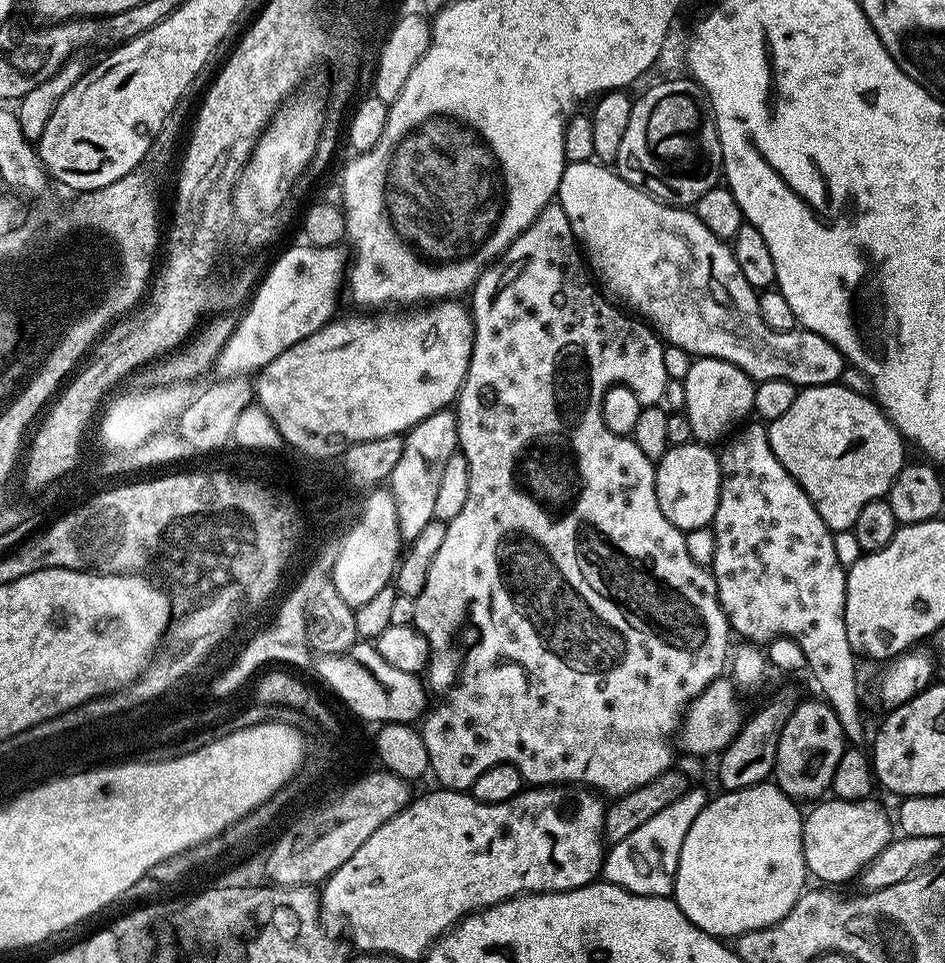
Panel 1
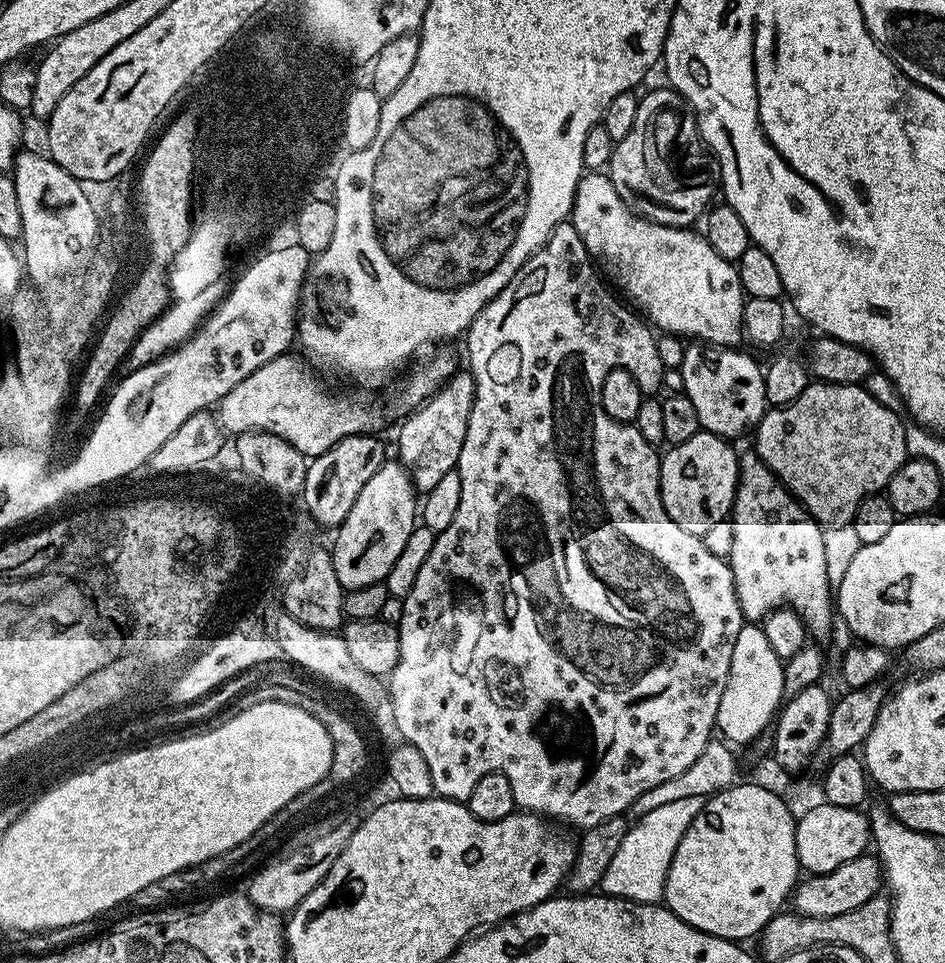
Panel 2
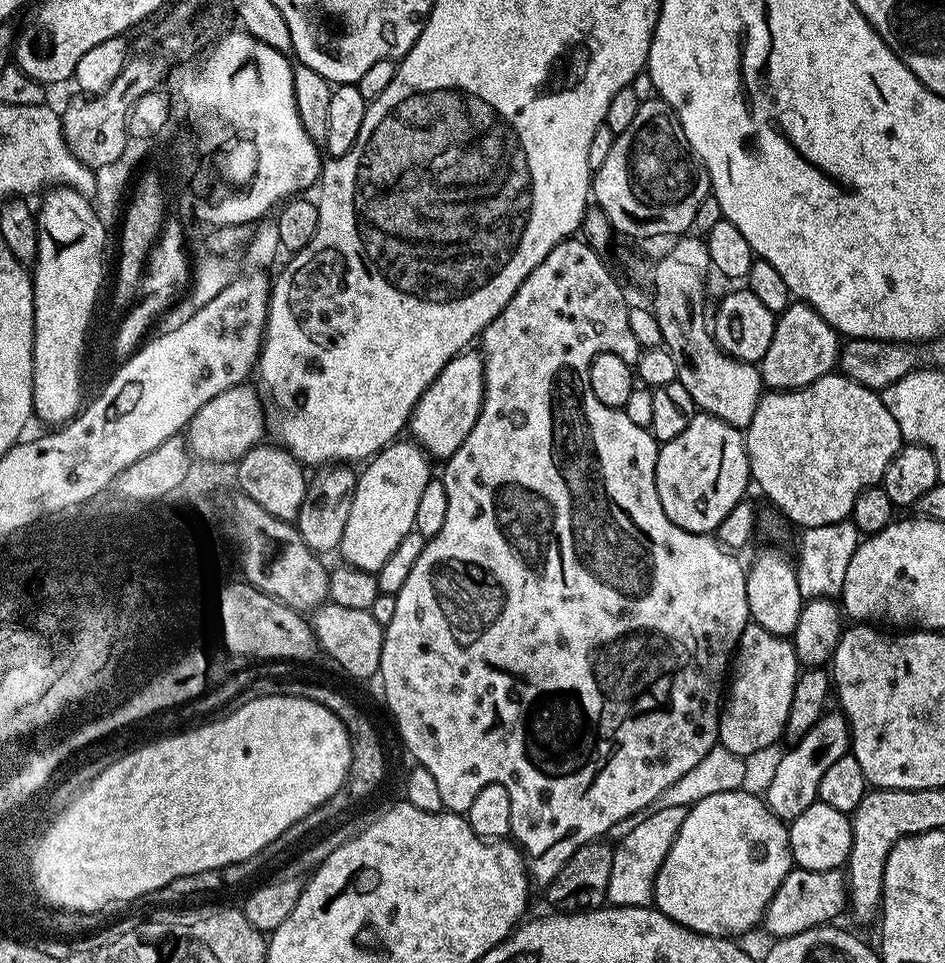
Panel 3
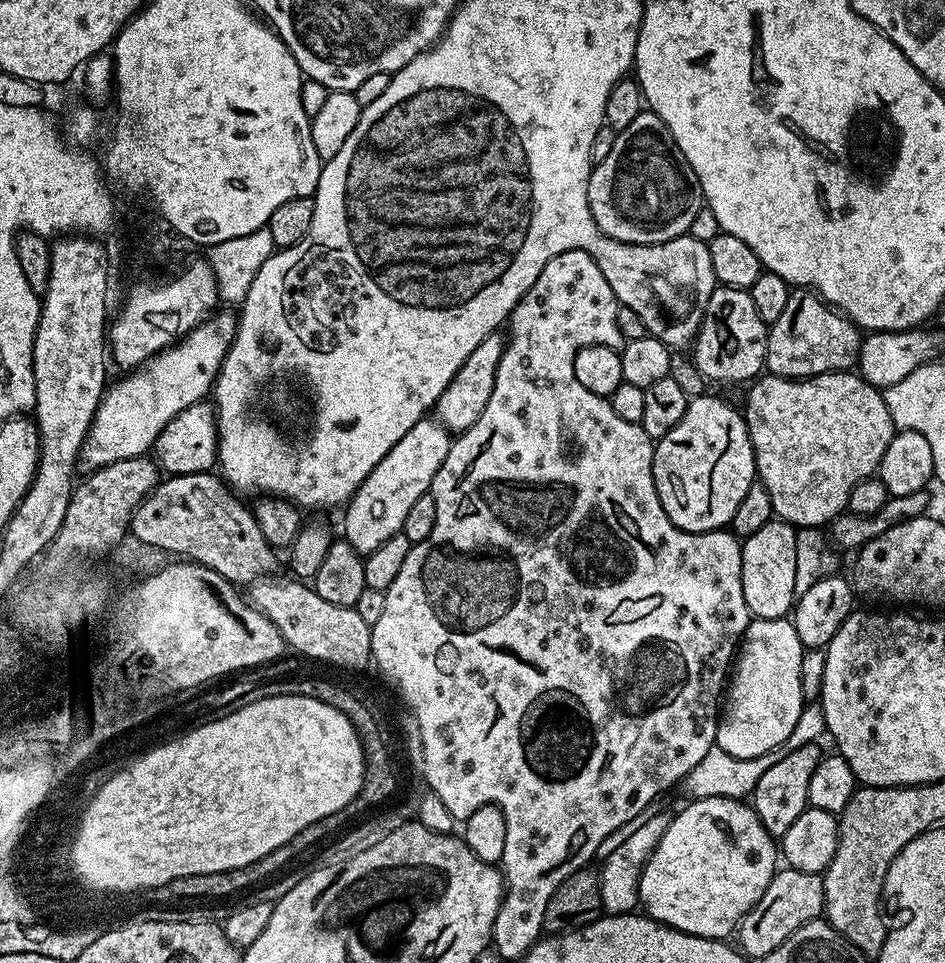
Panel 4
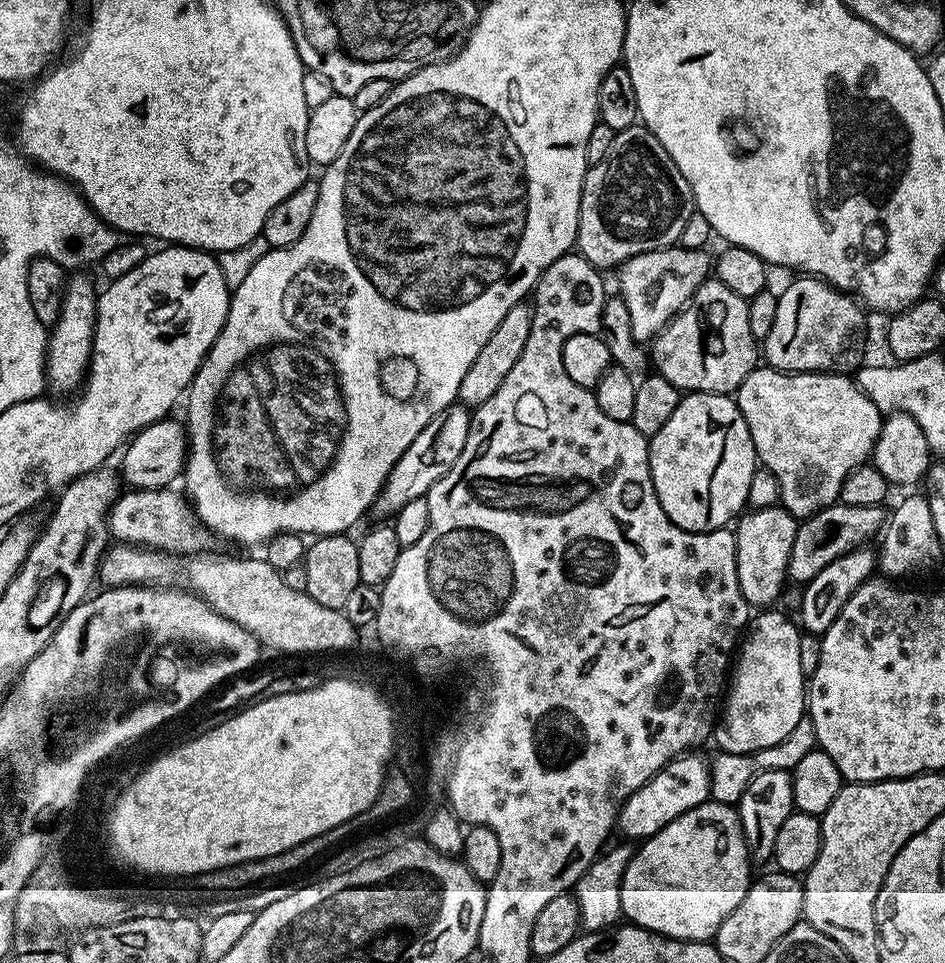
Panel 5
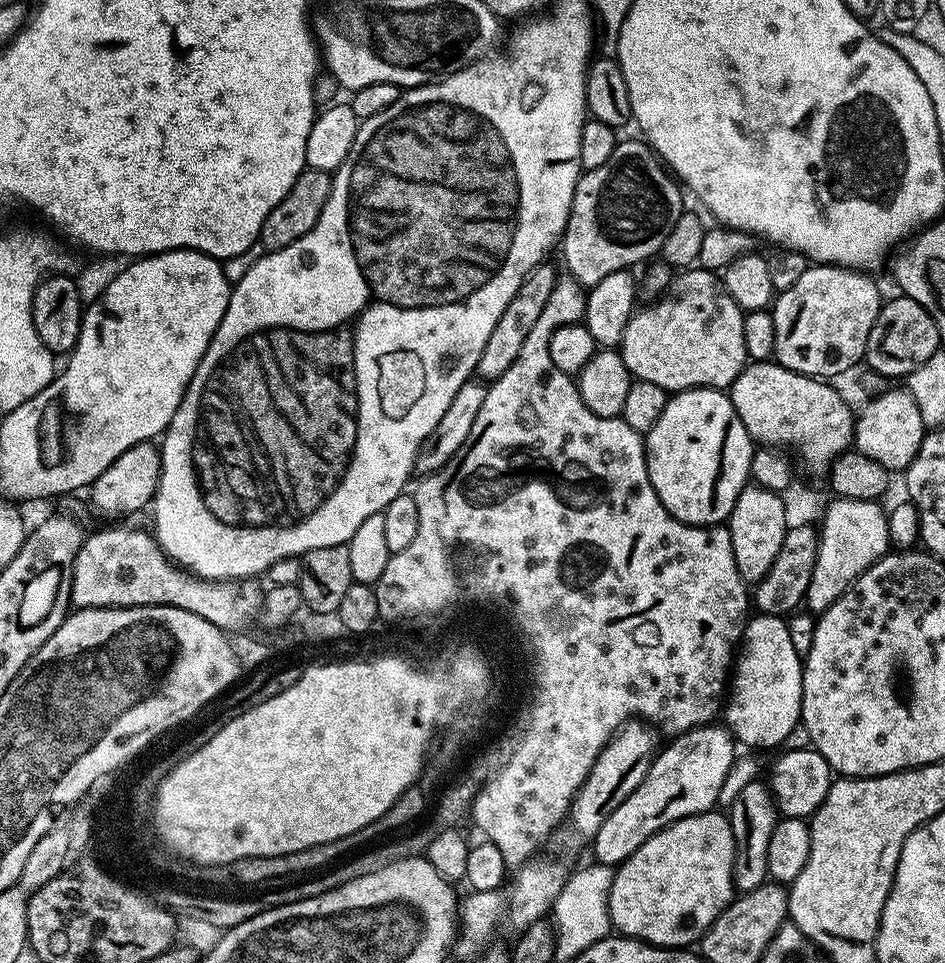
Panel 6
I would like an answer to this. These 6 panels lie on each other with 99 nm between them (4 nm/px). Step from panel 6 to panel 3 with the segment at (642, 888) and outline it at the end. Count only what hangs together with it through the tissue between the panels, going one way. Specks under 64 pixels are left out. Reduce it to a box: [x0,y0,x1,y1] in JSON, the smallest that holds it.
[652,790,794,938]

